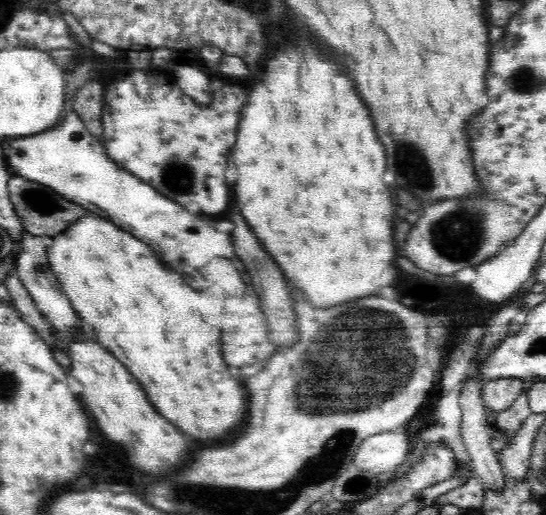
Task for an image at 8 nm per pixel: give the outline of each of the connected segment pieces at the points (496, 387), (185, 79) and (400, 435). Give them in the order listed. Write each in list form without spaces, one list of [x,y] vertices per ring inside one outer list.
[[[496,378],[485,382],[482,400],[491,411],[499,413],[514,404],[514,400],[522,394],[524,381],[518,378]]]
[[[180,64],[176,70],[172,70],[172,74],[176,74],[173,78],[175,83],[190,97],[194,102],[202,106],[210,106],[212,102],[212,87],[210,87],[210,78],[192,66],[184,66]]]
[[[405,429],[379,432],[365,438],[351,464],[358,469],[375,473],[395,472],[411,450],[410,438]]]

